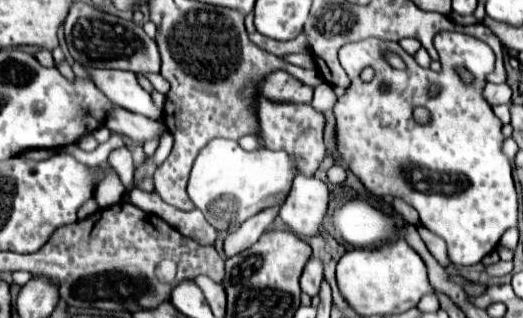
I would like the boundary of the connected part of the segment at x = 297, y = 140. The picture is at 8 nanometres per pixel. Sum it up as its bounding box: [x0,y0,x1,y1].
[258,97,326,175]

